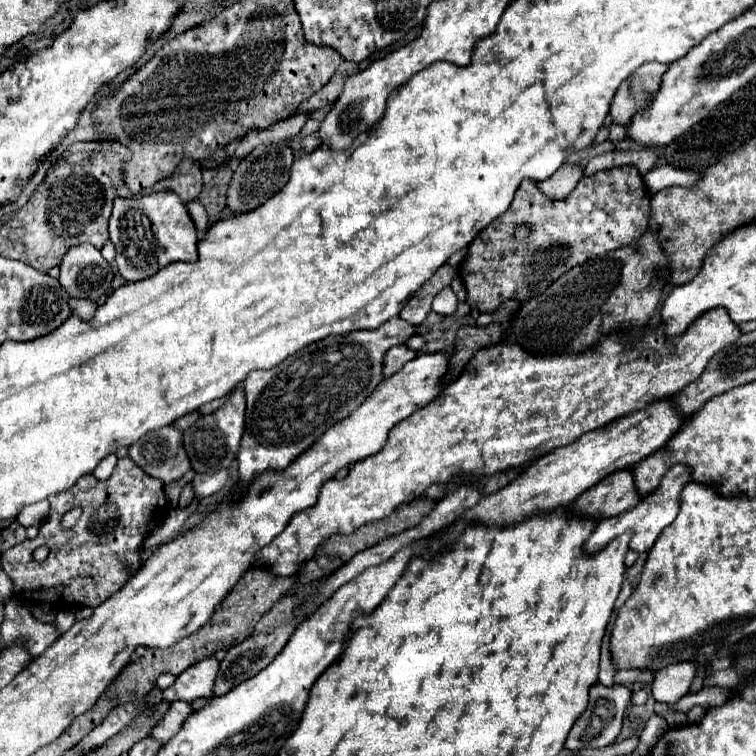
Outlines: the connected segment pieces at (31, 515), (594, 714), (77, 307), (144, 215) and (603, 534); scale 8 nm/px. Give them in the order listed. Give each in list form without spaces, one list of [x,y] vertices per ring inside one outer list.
[[[44,500],[44,502],[36,502],[36,504],[32,504],[32,506],[28,506],[28,508],[24,508],[24,512],[16,518],[24,528],[26,526],[40,526],[44,520],[46,520],[46,516],[48,516],[48,500]]]
[[[594,684],[590,688],[590,702],[586,706],[586,710],[578,716],[578,720],[574,722],[568,738],[566,738],[566,746],[570,750],[582,750],[582,748],[606,748],[610,744],[614,744],[616,736],[622,730],[622,720],[624,720],[624,712],[630,704],[630,696],[632,692],[626,686],[602,686],[602,684]]]
[[[70,298],[70,308],[72,308],[72,314],[80,316],[82,320],[90,320],[90,318],[94,316],[96,302],[92,302],[92,300],[76,300],[76,298]]]
[[[170,190],[142,198],[118,198],[110,216],[110,240],[116,246],[118,272],[128,282],[144,280],[172,262],[196,262],[196,226],[180,196]]]
[[[674,464],[666,476],[662,478],[660,486],[650,492],[644,500],[640,500],[640,504],[628,512],[622,512],[620,516],[614,516],[612,520],[600,520],[596,532],[590,536],[590,540],[586,542],[586,552],[594,552],[594,550],[600,550],[604,548],[610,540],[614,540],[616,536],[620,536],[624,530],[630,530],[632,532],[632,540],[630,540],[630,548],[636,550],[636,552],[644,552],[644,550],[650,550],[656,542],[656,538],[660,536],[660,532],[672,524],[672,520],[678,516],[680,512],[680,492],[682,488],[692,480],[692,468],[686,466],[686,464]]]

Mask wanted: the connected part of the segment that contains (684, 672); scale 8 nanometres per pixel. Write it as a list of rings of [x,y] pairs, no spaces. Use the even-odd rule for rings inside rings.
[[[692,662],[670,664],[668,668],[658,670],[652,682],[654,700],[662,700],[666,704],[674,704],[676,700],[680,700],[688,692],[694,672],[696,672],[696,666]]]

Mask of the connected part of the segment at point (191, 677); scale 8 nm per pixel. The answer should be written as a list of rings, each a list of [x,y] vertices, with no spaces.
[[[206,658],[192,668],[184,670],[176,682],[164,690],[166,700],[186,700],[186,702],[196,702],[200,698],[210,700],[214,694],[214,682],[220,670],[220,662],[216,658]]]

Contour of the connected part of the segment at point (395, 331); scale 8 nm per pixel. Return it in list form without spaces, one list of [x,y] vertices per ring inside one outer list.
[[[392,318],[384,326],[372,332],[350,332],[348,336],[330,336],[328,340],[320,340],[320,344],[312,344],[312,348],[304,348],[300,356],[290,356],[284,364],[270,368],[268,372],[252,372],[248,380],[244,380],[246,392],[246,428],[240,444],[238,470],[240,470],[240,484],[246,486],[252,478],[268,468],[282,470],[286,468],[296,456],[308,450],[330,426],[338,420],[346,418],[352,410],[356,410],[384,380],[382,376],[382,360],[384,352],[392,346],[404,344],[414,334],[414,326],[404,322],[402,318]]]

